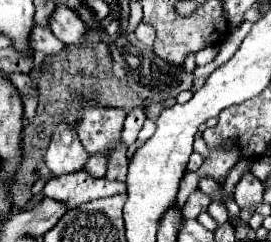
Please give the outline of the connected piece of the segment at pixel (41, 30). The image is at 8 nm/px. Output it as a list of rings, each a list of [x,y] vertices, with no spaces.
[[[35,27],[33,29],[33,49],[39,55],[59,55],[65,45],[45,27]]]

